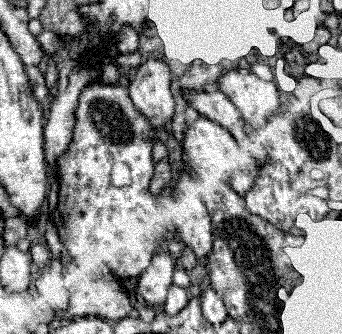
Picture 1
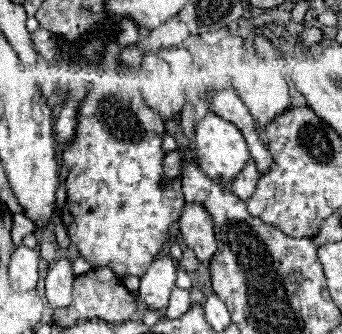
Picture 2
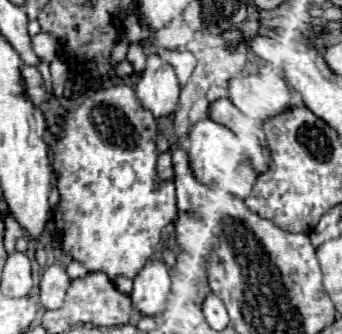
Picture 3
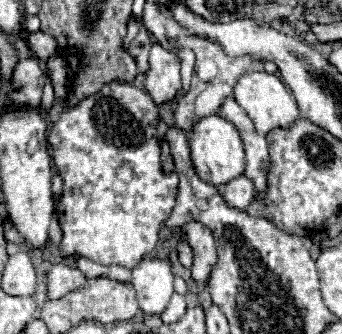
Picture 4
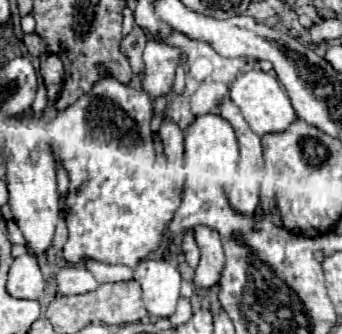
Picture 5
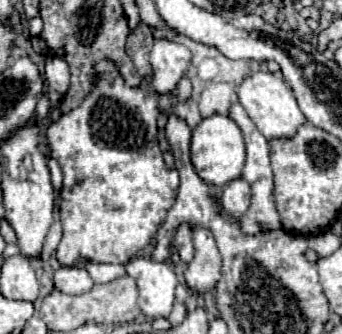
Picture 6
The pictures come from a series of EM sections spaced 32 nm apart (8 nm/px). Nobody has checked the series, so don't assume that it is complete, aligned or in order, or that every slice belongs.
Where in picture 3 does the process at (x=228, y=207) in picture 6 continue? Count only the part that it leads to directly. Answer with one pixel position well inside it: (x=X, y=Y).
(x=240, y=184)

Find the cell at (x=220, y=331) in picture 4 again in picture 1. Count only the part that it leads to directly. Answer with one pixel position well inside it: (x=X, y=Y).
(x=214, y=310)

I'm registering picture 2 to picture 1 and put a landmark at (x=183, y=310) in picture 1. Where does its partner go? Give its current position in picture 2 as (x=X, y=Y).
(x=185, y=313)

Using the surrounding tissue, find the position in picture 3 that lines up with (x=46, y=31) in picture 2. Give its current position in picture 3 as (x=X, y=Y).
(x=49, y=35)

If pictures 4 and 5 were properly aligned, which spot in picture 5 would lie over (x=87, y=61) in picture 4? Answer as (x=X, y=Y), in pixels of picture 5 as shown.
(x=81, y=60)

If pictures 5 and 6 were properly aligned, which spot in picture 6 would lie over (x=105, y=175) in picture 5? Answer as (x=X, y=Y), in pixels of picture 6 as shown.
(x=99, y=174)

